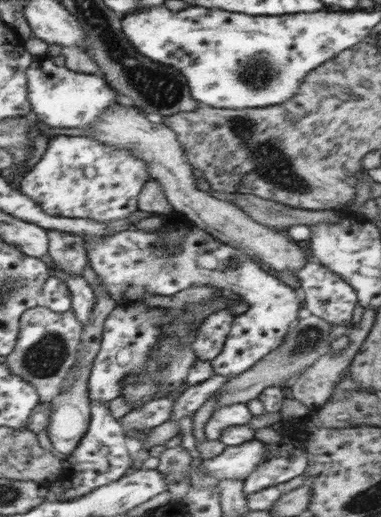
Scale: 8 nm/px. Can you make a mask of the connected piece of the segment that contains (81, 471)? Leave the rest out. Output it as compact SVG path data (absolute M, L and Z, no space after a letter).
M95 401L92 407L92 422L88 436L83 439L81 445L79 445L79 448L75 450L73 454L63 458L64 473L61 481L65 484L66 497L69 500L76 500L89 495L89 493L93 493L93 491L100 487L115 483L115 481L121 481L121 479L133 472L131 467L135 465L135 461L133 457L131 457L129 449L127 449L127 437L123 422L117 421L117 419L113 417L113 413L111 413L111 409L109 409L109 404Z

